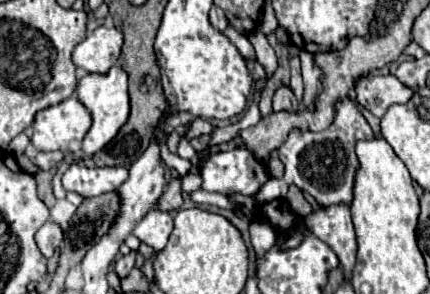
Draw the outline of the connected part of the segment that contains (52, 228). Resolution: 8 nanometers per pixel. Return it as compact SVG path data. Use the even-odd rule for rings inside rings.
M51 220L45 222L41 226L41 230L37 232L37 246L39 246L39 250L41 250L41 254L45 258L51 258L53 256L55 248L59 248L61 240L63 240L63 230L61 230L61 226L57 226Z

